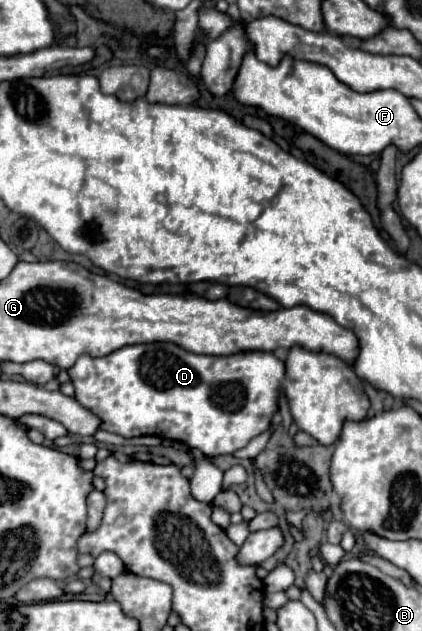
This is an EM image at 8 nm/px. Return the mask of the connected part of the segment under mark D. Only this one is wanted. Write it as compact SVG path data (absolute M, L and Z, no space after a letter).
M170 342L124 346L104 358L80 356L68 370L76 388L76 400L102 418L102 430L132 438L152 434L162 440L184 442L188 448L204 456L234 454L244 448L254 436L268 430L274 412L278 410L282 380L286 366L272 352L242 352L232 356L198 356Z

